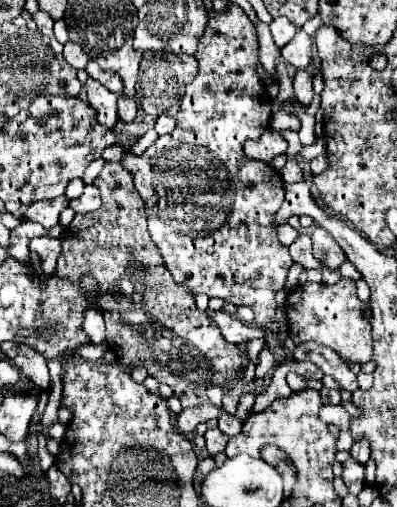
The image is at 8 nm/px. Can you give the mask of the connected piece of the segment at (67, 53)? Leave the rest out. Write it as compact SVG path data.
M66 42L62 54L64 54L64 58L66 58L74 68L78 68L78 70L82 70L82 68L86 66L86 62L90 60L90 58L82 52L82 48L80 48L78 44L74 44L74 42Z

